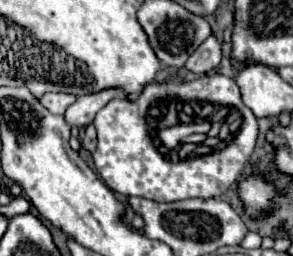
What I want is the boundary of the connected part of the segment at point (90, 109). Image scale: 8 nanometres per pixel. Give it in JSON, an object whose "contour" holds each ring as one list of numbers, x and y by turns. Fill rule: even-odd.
{"contour":[[106,88,106,90,100,90,96,94,78,96,76,102,66,110,64,118,72,126,88,126,100,108,104,108,112,98,118,98,124,94,126,92,120,88]]}

